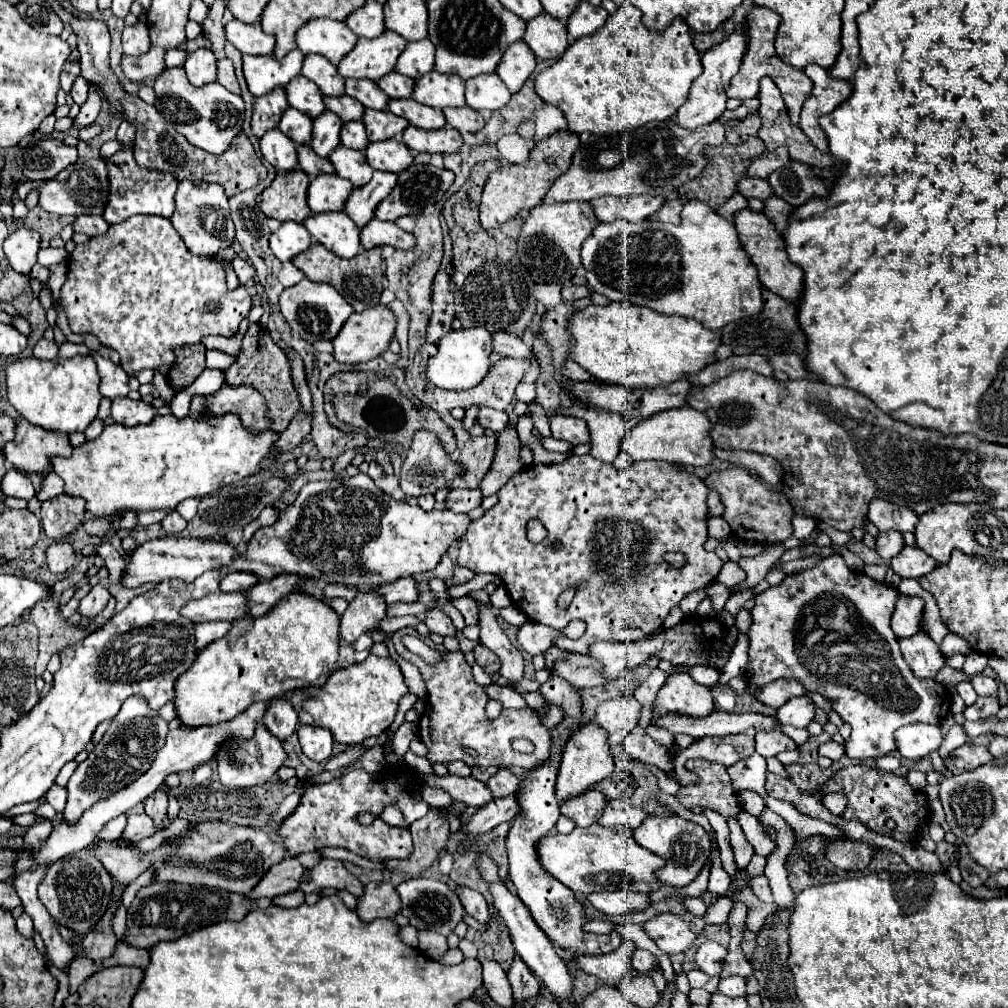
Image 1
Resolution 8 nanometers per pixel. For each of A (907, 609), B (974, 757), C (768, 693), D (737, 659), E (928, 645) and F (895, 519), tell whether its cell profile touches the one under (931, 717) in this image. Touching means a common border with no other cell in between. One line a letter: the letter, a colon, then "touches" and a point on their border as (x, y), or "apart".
A: touches (891, 617)
B: apart
C: touches (783, 678)
D: touches (748, 655)
E: touches (908, 664)
F: apart

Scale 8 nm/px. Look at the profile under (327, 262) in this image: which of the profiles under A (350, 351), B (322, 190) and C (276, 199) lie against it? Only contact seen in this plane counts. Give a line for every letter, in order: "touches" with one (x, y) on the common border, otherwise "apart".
A: touches (367, 309)
B: apart
C: apart

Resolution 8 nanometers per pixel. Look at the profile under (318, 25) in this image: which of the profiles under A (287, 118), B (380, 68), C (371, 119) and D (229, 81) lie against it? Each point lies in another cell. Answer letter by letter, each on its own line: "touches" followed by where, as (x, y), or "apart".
A: apart
B: touches (348, 52)
C: apart
D: apart

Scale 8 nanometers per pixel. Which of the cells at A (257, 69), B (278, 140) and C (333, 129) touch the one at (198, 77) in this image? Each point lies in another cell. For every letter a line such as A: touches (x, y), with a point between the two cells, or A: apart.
A: apart
B: apart
C: apart

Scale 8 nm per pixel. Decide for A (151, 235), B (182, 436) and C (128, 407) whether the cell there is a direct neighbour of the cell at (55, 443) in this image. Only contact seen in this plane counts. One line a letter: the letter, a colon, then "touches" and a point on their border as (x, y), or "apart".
A: apart
B: touches (59, 456)
C: apart

